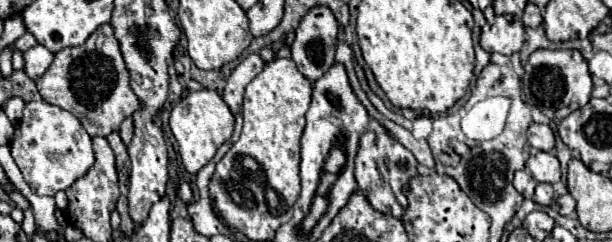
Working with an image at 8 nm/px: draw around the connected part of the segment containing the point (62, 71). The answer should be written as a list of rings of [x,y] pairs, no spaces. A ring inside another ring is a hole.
[[[102,24],[82,46],[60,50],[54,56],[52,66],[36,84],[40,96],[48,104],[72,112],[92,138],[106,138],[108,134],[116,132],[122,120],[132,116],[140,108],[140,102],[130,88],[128,70],[124,66],[120,46],[110,24]]]

